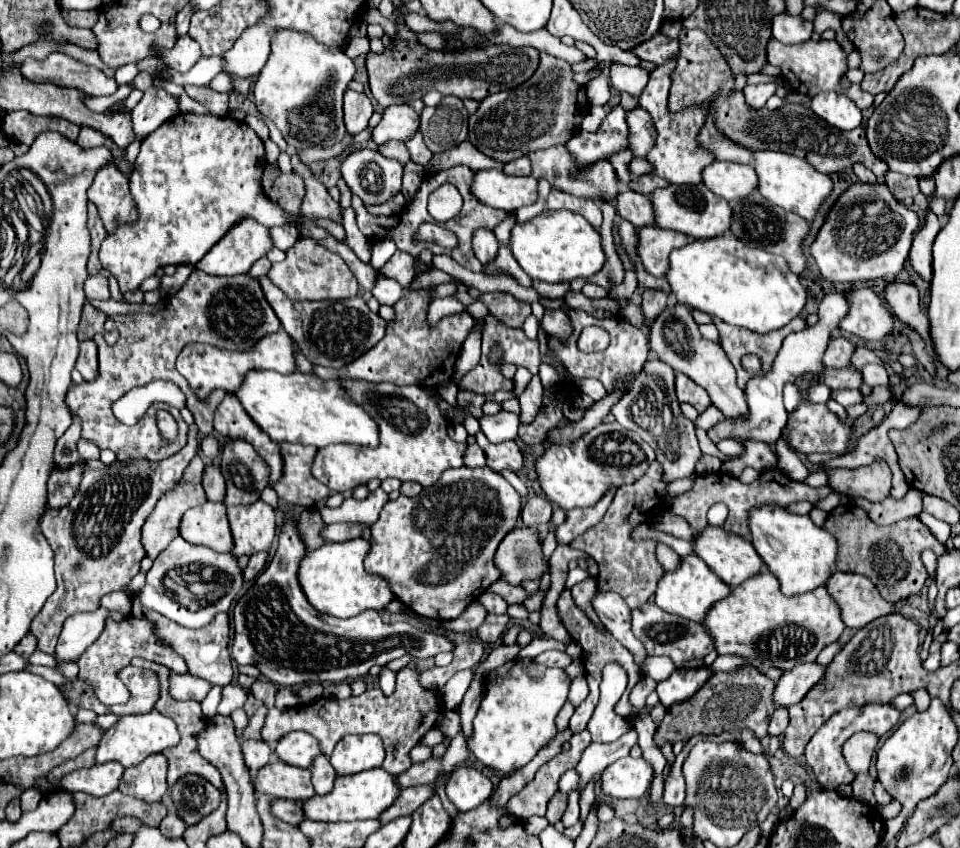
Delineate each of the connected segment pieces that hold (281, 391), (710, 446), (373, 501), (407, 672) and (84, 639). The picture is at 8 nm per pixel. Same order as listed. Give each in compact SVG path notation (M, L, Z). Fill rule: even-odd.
M254 369L254 371L246 373L246 377L242 379L242 385L238 387L238 393L234 393L234 397L238 397L238 401L250 415L250 419L264 433L268 433L272 437L272 441L276 441L276 443L288 441L288 443L314 445L314 447L326 447L330 443L354 443L354 445L368 445L368 447L378 445L378 425L360 405L356 405L352 399L348 399L342 393L342 387L338 381L324 381L318 375L312 375L312 373L306 375L300 371L282 375L278 371Z
M696 429L696 435L698 435L698 441L700 441L700 449L702 449L702 453L706 453L706 455L714 455L714 457L726 461L726 457L724 457L724 455L716 449L716 445L708 439L708 435L706 435L704 429Z
M376 489L364 501L344 499L344 503L336 509L330 509L324 505L324 507L320 507L320 515L322 515L324 523L360 523L360 525L364 525L362 535L368 539L370 523L376 521L378 513L386 501L388 501L388 493L382 489Z
M402 669L398 673L398 683L396 691L390 697L384 697L382 691L368 689L360 697L348 697L348 699L316 699L312 703L306 703L304 707L292 707L292 709L278 709L272 707L266 715L264 727L262 727L262 739L274 745L282 735L290 731L306 731L312 737L318 739L322 745L322 753L328 757L334 749L334 745L348 733L376 733L382 737L384 747L386 747L386 759L384 759L384 769L392 771L398 775L406 771L412 761L408 757L408 751L428 733L430 727L438 723L442 709L440 709L440 699L436 699L434 691L428 691L420 687L418 683L418 671L412 669Z
M98 607L96 611L90 611L90 613L70 615L64 623L64 629L62 629L58 645L56 645L56 653L54 653L56 659L76 661L84 653L84 649L100 637L108 619L120 621L122 613L106 611L104 607Z

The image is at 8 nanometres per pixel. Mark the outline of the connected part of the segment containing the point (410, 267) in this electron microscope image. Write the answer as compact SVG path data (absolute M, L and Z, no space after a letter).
M396 251L392 255L392 259L384 265L384 271L380 271L382 277L392 277L396 279L404 289L410 289L414 277L418 275L416 267L416 257L412 257L410 253L402 253L402 251Z

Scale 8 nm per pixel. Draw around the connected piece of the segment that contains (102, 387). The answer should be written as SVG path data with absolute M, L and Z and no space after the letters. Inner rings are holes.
M194 269L188 277L188 281L180 287L180 291L166 301L166 311L158 315L114 315L106 319L104 325L106 331L118 329L120 339L116 345L108 345L104 341L104 333L96 333L94 341L98 345L98 361L100 371L96 381L86 381L78 387L72 387L66 395L66 403L70 407L70 413L76 413L84 421L84 439L94 441L100 449L110 449L116 453L116 459L138 459L146 457L150 461L160 461L170 457L174 451L182 449L188 441L189 428L180 415L180 411L168 405L168 403L154 403L148 409L148 415L134 427L122 425L112 415L112 403L120 399L126 391L130 391L136 385L146 385L156 379L172 381L176 383L186 399L188 409L192 415L212 415L218 403L224 399L226 392L222 389L214 390L206 401L198 401L196 397L190 397L190 385L188 381L176 371L176 357L182 351L184 345L202 341L216 347L236 349L244 351L250 349L258 339L262 339L266 333L274 333L280 329L280 321L268 301L262 295L262 289L258 281L250 275L232 275L232 277L216 277L202 273L200 269ZM156 411L168 411L178 424L178 435L174 441L164 441L158 425L156 425Z

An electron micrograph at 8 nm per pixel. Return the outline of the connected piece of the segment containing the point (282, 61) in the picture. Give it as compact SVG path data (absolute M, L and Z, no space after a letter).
M280 31L272 39L272 53L254 83L254 103L282 131L286 143L296 149L332 147L346 135L342 119L342 95L354 77L354 63L342 49L328 49L310 35Z

